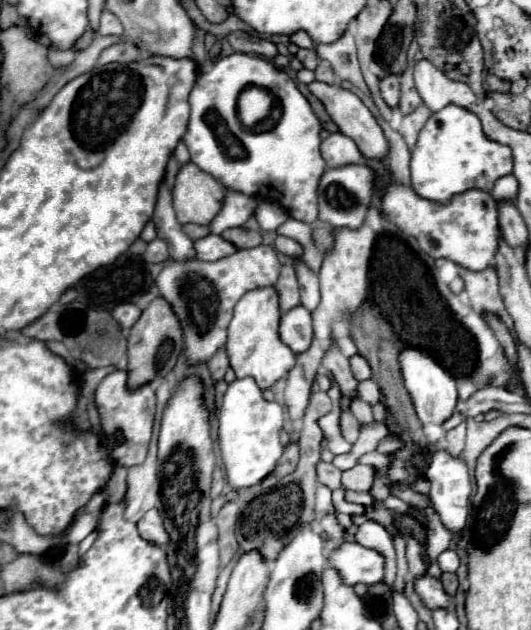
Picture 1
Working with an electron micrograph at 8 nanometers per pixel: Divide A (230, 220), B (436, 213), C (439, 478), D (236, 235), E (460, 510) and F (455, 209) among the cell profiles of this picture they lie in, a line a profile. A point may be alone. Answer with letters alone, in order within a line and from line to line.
A
B F
C E
D

